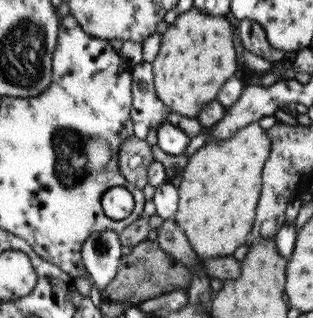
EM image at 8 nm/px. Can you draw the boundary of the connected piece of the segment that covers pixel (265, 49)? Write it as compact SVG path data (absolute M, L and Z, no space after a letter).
M241 20L238 30L244 48L250 50L256 56L264 58L271 64L278 62L284 56L285 52L283 50L278 50L269 43L266 33L261 24L258 24L258 21Z

